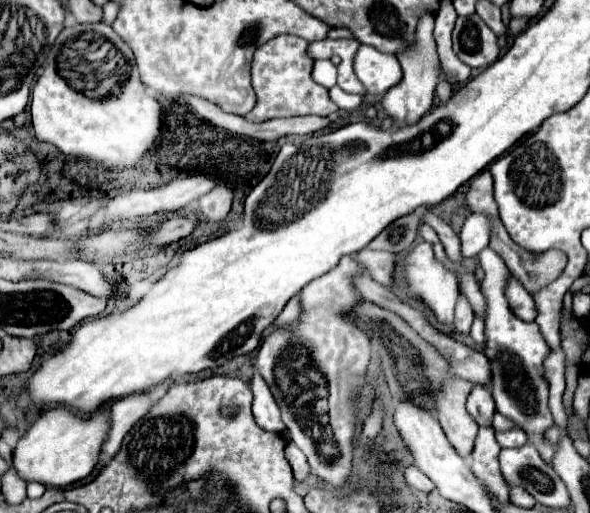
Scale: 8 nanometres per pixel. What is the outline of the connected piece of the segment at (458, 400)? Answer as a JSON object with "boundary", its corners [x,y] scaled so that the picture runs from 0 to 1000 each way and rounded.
{"boundary":[[[759,735],[742,758],[739,774],[739,805],[742,821],[766,864],[766,871],[793,891],[803,875],[803,856],[810,844],[810,825],[790,801],[790,774],[797,770],[803,750],[797,743],[783,743],[780,735]]]}

